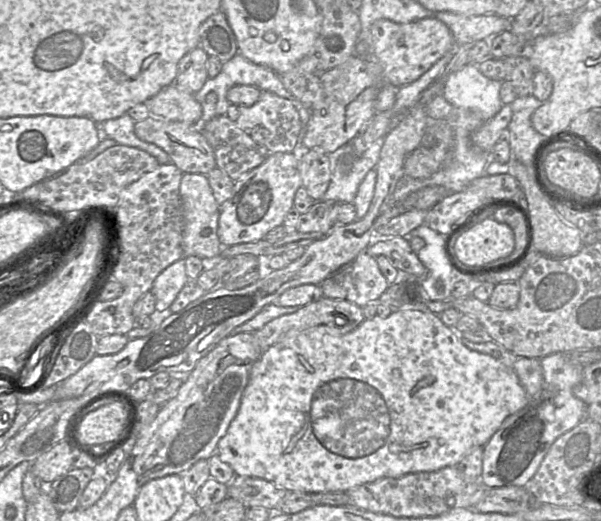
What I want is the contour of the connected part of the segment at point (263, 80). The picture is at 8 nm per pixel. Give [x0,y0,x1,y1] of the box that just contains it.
[194,53,295,117]

